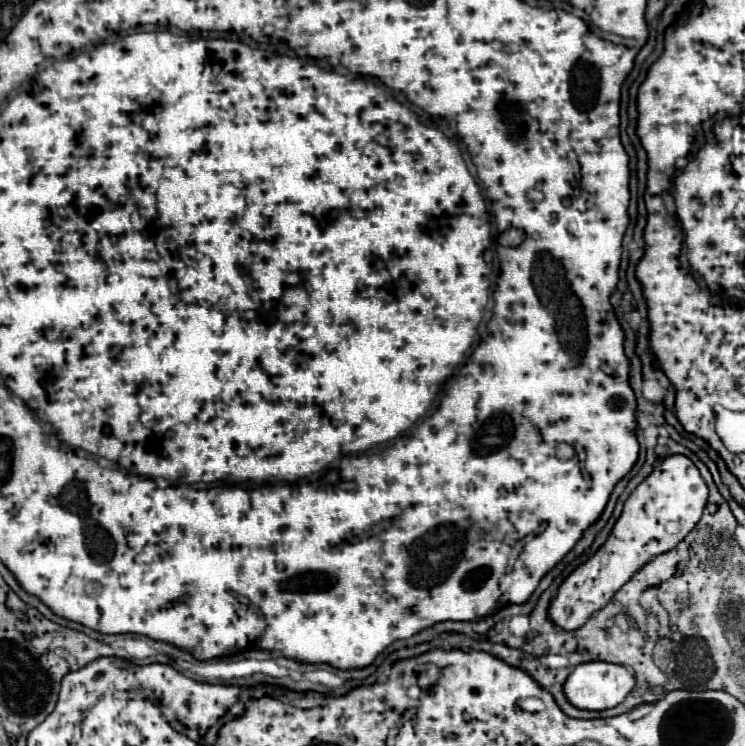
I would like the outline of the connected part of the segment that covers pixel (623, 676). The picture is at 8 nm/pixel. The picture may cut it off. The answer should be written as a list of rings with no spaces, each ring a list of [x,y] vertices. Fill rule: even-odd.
[[[585,662],[575,666],[575,670],[567,676],[563,684],[563,694],[575,708],[607,710],[621,704],[625,696],[633,690],[633,686],[635,686],[635,678],[625,666],[609,664],[609,662]]]

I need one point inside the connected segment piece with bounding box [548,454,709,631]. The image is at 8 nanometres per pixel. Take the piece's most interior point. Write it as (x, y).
(662, 510)

